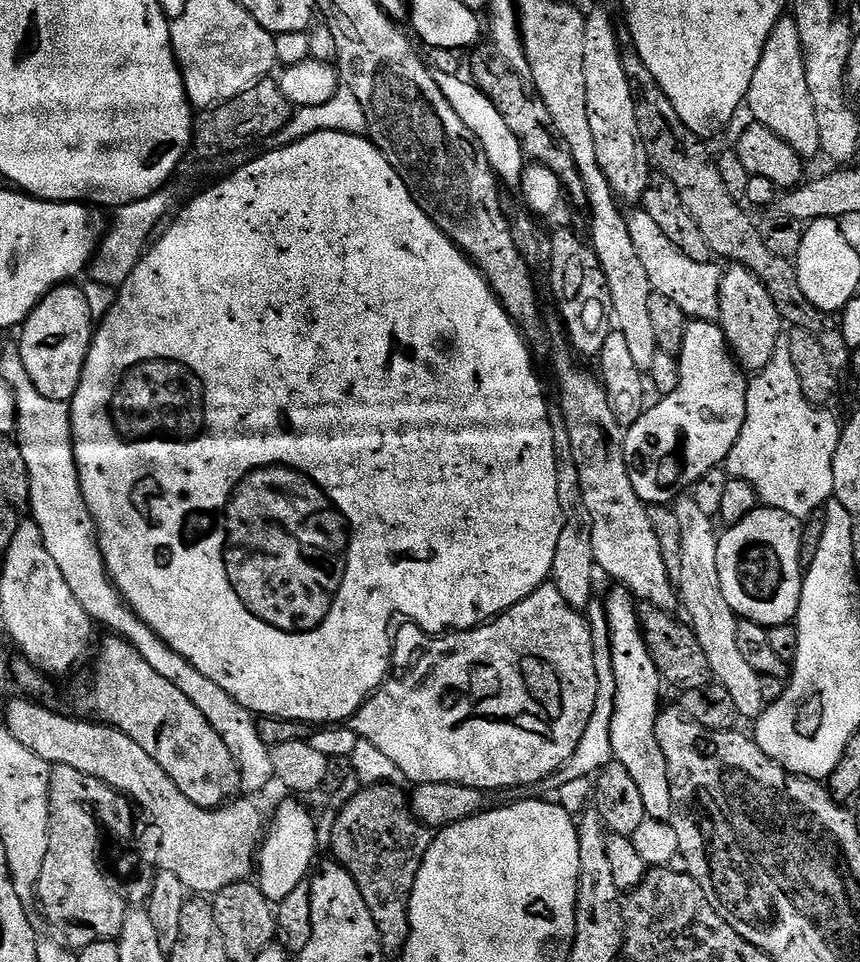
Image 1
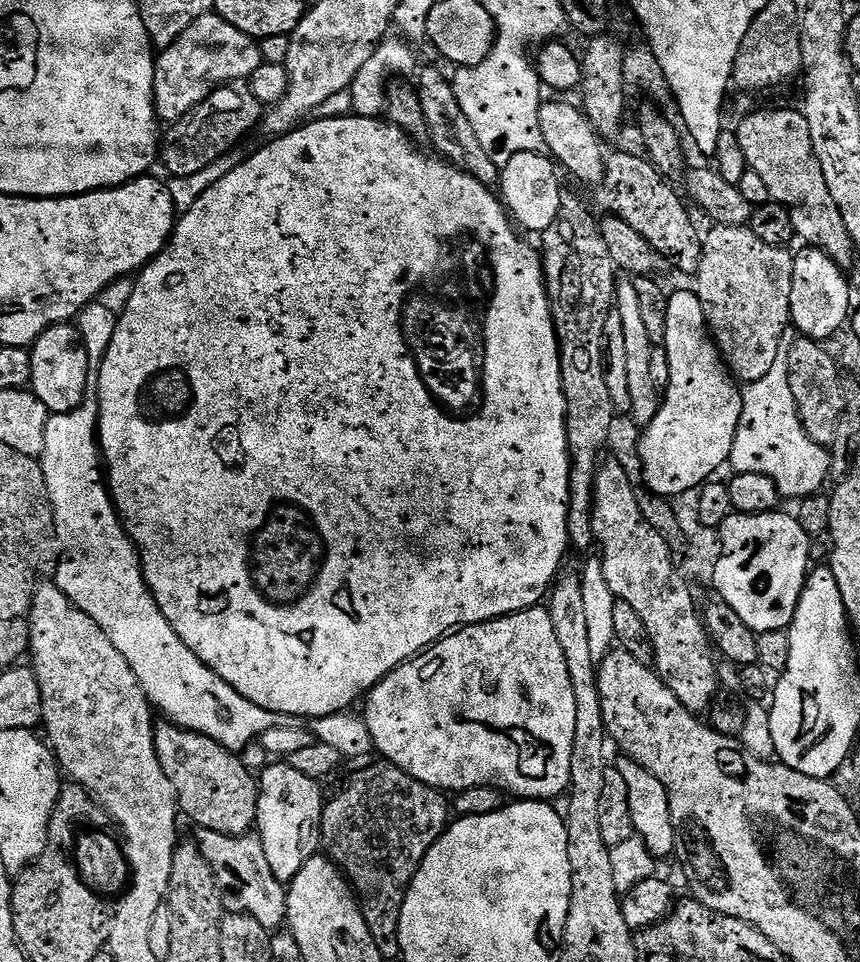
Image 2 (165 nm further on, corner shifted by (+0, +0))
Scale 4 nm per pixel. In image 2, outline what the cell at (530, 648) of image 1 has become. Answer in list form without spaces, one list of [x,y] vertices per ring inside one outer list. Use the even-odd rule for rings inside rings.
[[[537,606],[521,612],[511,612],[509,616],[500,616],[497,620],[469,624],[453,631],[424,649],[420,655],[398,665],[386,678],[379,680],[371,692],[367,693],[363,704],[362,715],[366,730],[370,730],[373,749],[380,756],[384,755],[381,757],[387,763],[398,766],[398,770],[406,770],[410,778],[418,778],[418,782],[431,788],[439,788],[445,794],[459,794],[470,786],[490,786],[499,788],[512,798],[551,802],[557,796],[565,795],[570,787],[570,754],[574,746],[574,722],[578,719],[578,709],[574,707],[574,686],[570,686],[566,654],[562,654],[562,645],[558,643],[558,633],[554,631],[554,621],[550,618],[547,607]]]

